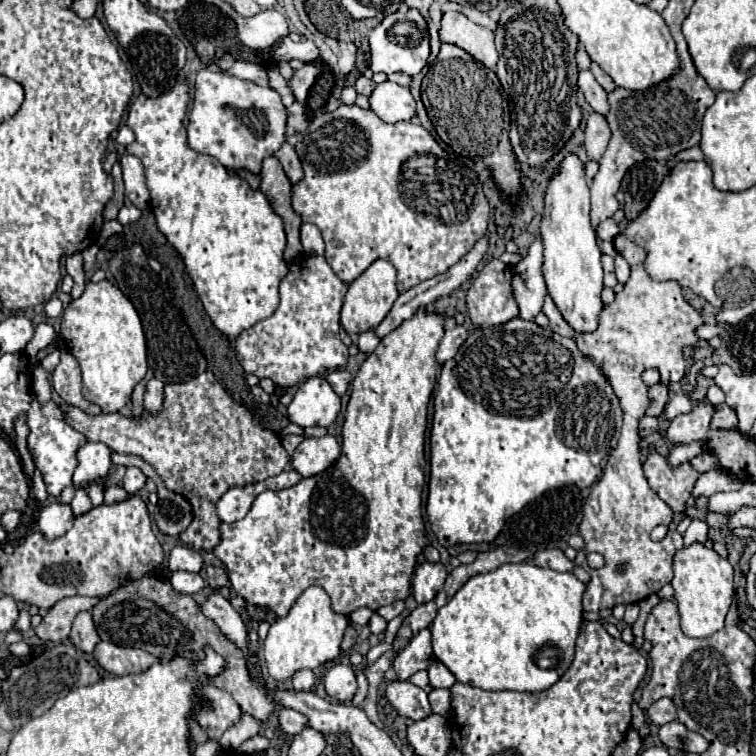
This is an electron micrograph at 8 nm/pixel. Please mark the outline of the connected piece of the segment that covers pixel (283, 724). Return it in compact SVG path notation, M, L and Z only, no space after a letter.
M288 708L278 710L278 722L280 722L280 728L292 736L302 732L302 728L306 728L306 718L300 712L288 710Z

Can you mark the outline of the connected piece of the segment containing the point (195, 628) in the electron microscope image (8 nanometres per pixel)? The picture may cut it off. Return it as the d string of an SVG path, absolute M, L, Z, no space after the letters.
M154 576L134 580L108 598L100 600L92 608L92 618L98 628L98 636L104 642L114 642L118 646L138 646L150 654L154 654L160 660L172 660L176 656L186 658L188 662L200 662L206 658L204 648L214 648L224 660L226 666L222 674L210 678L210 682L226 692L232 694L232 698L240 704L242 712L252 714L256 720L268 720L274 712L272 700L256 690L250 682L250 674L246 668L246 662L242 658L242 652L220 632L220 628L202 614L200 606L194 602L192 596L184 596L172 590L168 580L158 580Z

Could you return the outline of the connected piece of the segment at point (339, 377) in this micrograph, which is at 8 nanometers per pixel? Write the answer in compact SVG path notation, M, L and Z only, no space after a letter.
M334 370L334 372L330 372L330 374L326 376L326 380L330 382L330 386L334 388L334 392L336 392L338 396L344 396L344 392L348 390L348 384L350 384L350 380L352 380L352 374L350 374L348 370Z

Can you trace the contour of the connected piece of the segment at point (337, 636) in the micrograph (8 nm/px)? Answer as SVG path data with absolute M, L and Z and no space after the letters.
M320 586L306 588L296 598L288 614L284 618L278 618L270 626L268 636L262 642L262 654L266 660L268 674L274 680L282 682L288 680L296 670L304 670L304 668L314 670L324 662L334 660L340 654L340 642L346 626L348 626L348 616L332 610L330 596L326 594L326 590L322 590Z

